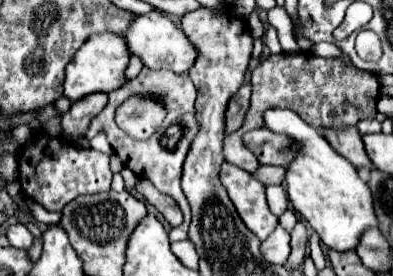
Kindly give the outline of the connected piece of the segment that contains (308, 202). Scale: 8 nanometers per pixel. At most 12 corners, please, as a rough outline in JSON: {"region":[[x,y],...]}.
{"region":[[291,110],[267,130],[297,146],[287,196],[321,242],[355,250],[377,226],[357,170]]}

